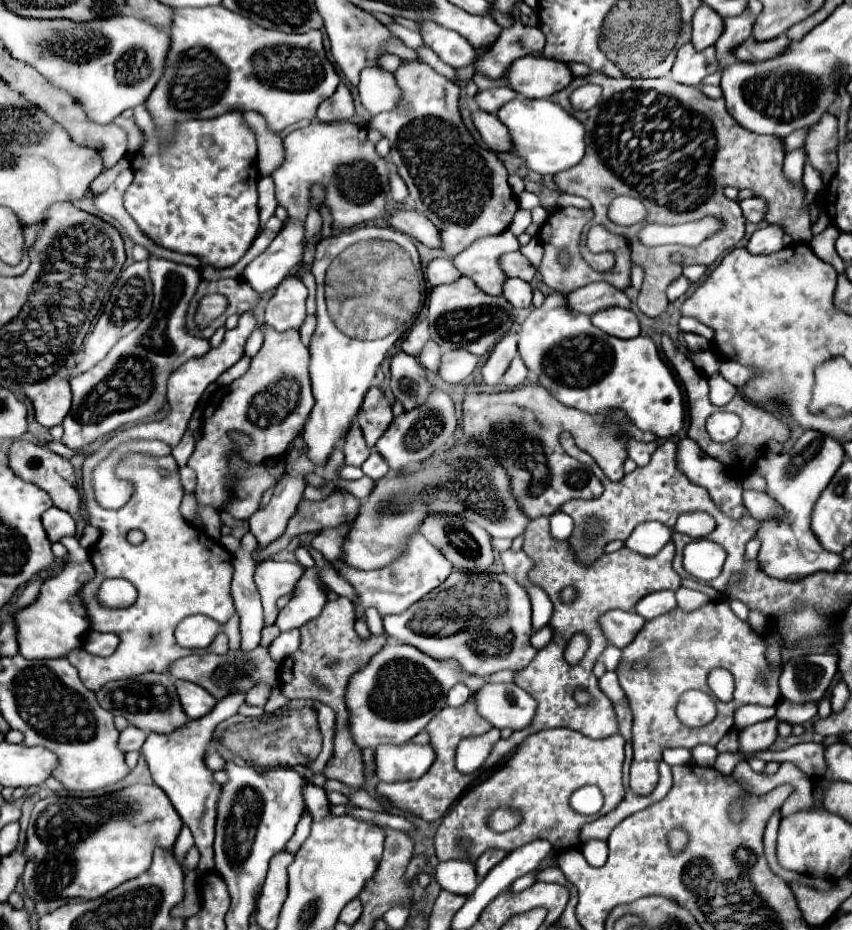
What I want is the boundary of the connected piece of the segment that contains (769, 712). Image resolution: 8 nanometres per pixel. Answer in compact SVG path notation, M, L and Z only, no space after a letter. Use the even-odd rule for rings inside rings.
M745 704L745 706L739 706L735 710L735 728L745 728L749 724L755 724L755 722L763 722L763 720L769 720L775 716L775 706L773 708L765 708L765 706L755 706L755 704Z

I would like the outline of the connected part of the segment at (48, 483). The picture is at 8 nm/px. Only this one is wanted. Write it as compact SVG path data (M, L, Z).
M15 440L15 442L9 446L9 450L7 450L7 458L9 458L11 470L13 470L19 478L23 478L23 480L27 480L27 482L31 482L31 484L43 488L43 490L51 496L51 500L53 500L53 504L55 504L57 508L67 510L71 516L77 514L77 510L79 510L79 492L77 492L77 488L73 486L75 474L73 474L73 466L69 464L69 460L61 458L59 454L51 452L51 450L45 448L45 446L39 446L39 444L27 442L27 440Z

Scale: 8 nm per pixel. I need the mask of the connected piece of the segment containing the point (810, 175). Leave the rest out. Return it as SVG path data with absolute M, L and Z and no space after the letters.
M805 162L805 174L803 174L803 184L807 188L807 194L805 197L805 203L811 203L814 201L817 192L823 188L823 180L819 176L819 172L813 172L811 168L811 162Z

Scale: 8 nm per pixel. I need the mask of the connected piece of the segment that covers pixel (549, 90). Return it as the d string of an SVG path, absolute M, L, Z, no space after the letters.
M523 56L511 64L503 76L511 90L525 98L549 98L571 82L571 72L565 62L549 58Z

